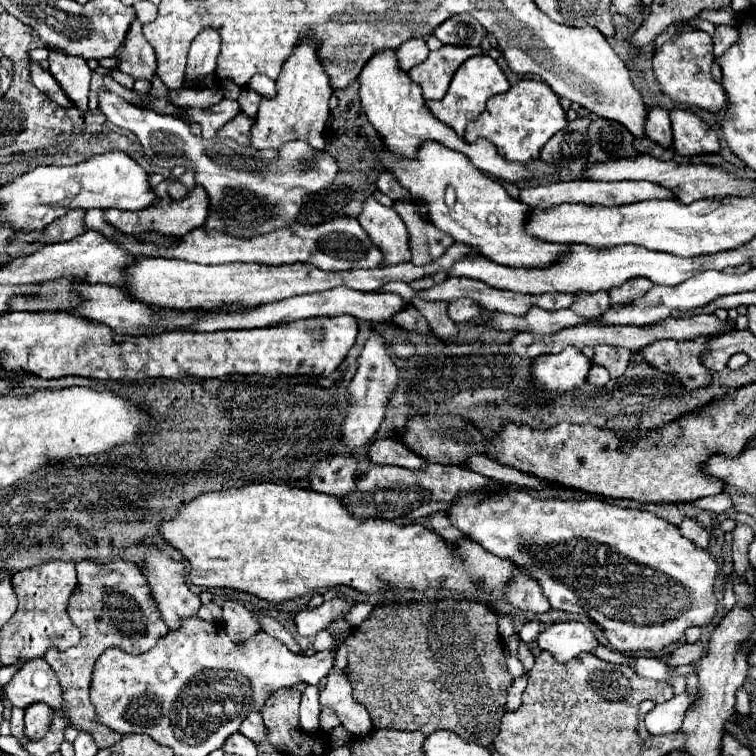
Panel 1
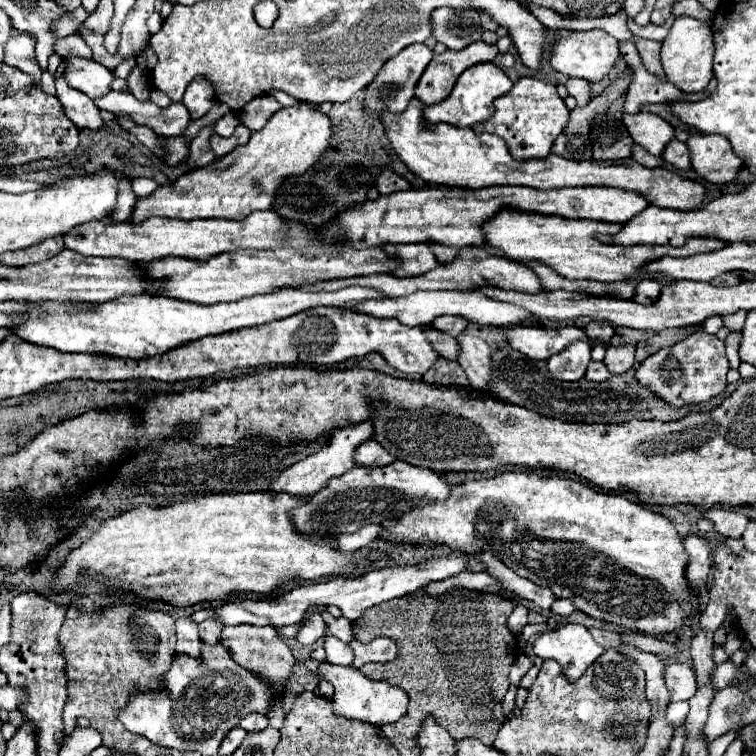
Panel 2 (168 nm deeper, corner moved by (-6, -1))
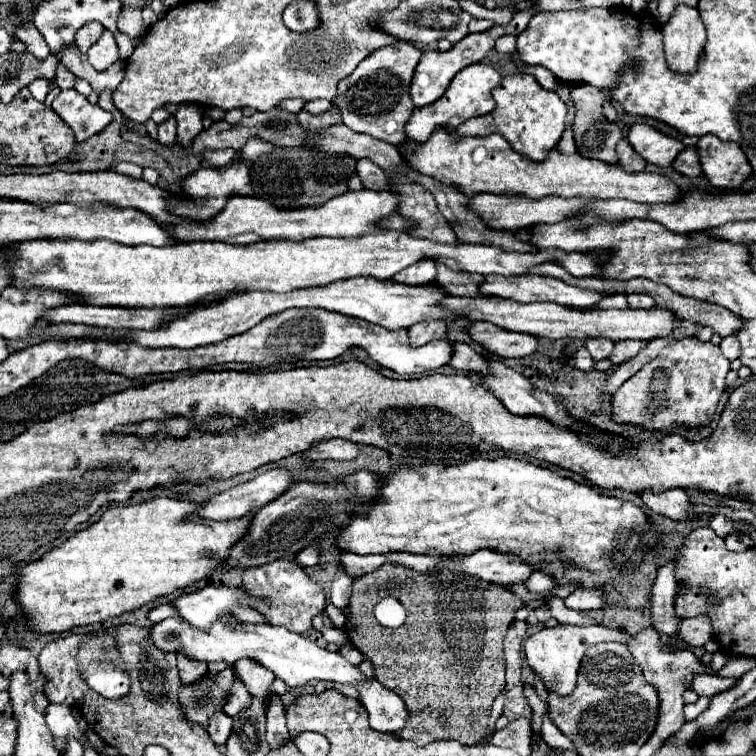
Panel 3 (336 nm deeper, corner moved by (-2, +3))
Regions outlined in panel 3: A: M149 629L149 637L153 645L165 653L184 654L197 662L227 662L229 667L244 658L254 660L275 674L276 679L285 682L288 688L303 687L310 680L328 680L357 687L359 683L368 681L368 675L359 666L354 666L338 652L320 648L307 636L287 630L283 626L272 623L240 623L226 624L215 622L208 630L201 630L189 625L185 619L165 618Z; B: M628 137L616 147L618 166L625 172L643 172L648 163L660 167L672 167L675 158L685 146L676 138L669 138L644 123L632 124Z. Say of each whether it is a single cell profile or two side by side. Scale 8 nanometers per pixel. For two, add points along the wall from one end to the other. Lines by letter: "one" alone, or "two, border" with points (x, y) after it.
A: one
B: two, border (626, 138), (629, 144), (647, 163)

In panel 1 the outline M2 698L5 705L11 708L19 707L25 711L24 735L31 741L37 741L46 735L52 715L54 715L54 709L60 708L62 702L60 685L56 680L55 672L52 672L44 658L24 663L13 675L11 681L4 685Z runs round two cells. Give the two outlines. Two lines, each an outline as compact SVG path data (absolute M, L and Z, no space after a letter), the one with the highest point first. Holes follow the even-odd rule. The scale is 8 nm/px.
M44 658L24 663L3 687L5 705L27 709L35 703L43 703L54 709L60 708L62 695L55 672Z
M35 703L24 711L25 737L31 741L42 739L49 730L54 708L43 703Z

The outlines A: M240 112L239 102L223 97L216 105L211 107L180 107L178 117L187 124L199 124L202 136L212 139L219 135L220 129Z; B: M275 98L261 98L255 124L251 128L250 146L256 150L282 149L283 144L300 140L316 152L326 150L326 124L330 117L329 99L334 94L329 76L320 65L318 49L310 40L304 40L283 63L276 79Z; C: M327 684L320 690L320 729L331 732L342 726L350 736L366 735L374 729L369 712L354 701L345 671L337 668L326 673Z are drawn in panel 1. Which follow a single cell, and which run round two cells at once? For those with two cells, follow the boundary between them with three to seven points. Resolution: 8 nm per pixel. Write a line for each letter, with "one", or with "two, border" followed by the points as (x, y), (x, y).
A: one
B: one
C: two, border (322, 708), (331, 709), (338, 717), (341, 725)

